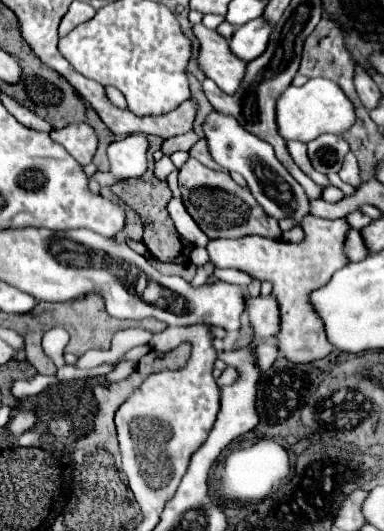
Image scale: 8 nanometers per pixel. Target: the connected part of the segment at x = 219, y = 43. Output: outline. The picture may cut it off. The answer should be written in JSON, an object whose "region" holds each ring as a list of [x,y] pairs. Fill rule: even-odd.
{"region":[[[195,24],[193,34],[199,40],[197,64],[203,74],[211,78],[223,92],[235,92],[235,88],[239,88],[239,80],[243,78],[245,62],[231,54],[227,40],[215,30],[205,28],[203,24]]]}

